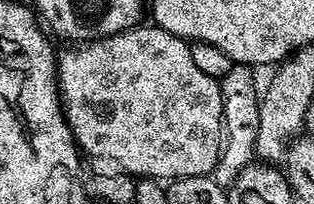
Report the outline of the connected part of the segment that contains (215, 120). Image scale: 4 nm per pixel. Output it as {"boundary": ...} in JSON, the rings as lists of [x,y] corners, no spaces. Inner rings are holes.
{"boundary":[[[137,24],[131,30],[124,30],[109,38],[101,38],[99,42],[72,44],[69,50],[60,50],[56,60],[56,85],[60,91],[60,105],[64,108],[64,119],[72,133],[72,139],[85,155],[92,158],[105,158],[113,162],[125,175],[135,176],[140,180],[175,180],[178,178],[202,178],[213,173],[219,162],[224,138],[223,104],[220,83],[217,79],[202,72],[194,62],[192,46],[187,41],[155,24]]]}

